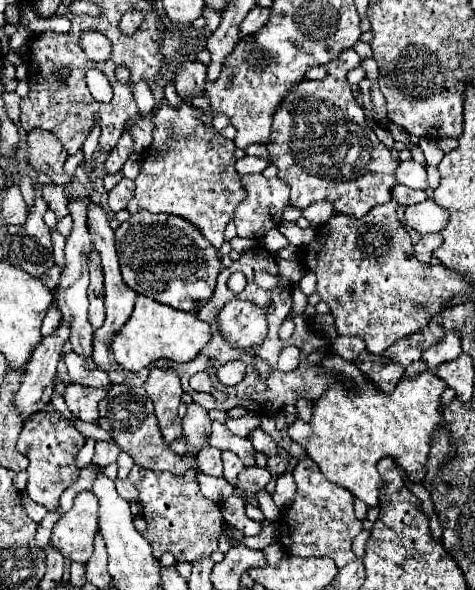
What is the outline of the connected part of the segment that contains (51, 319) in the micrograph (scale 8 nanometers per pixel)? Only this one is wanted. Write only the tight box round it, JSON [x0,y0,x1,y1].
[41,292,61,336]

